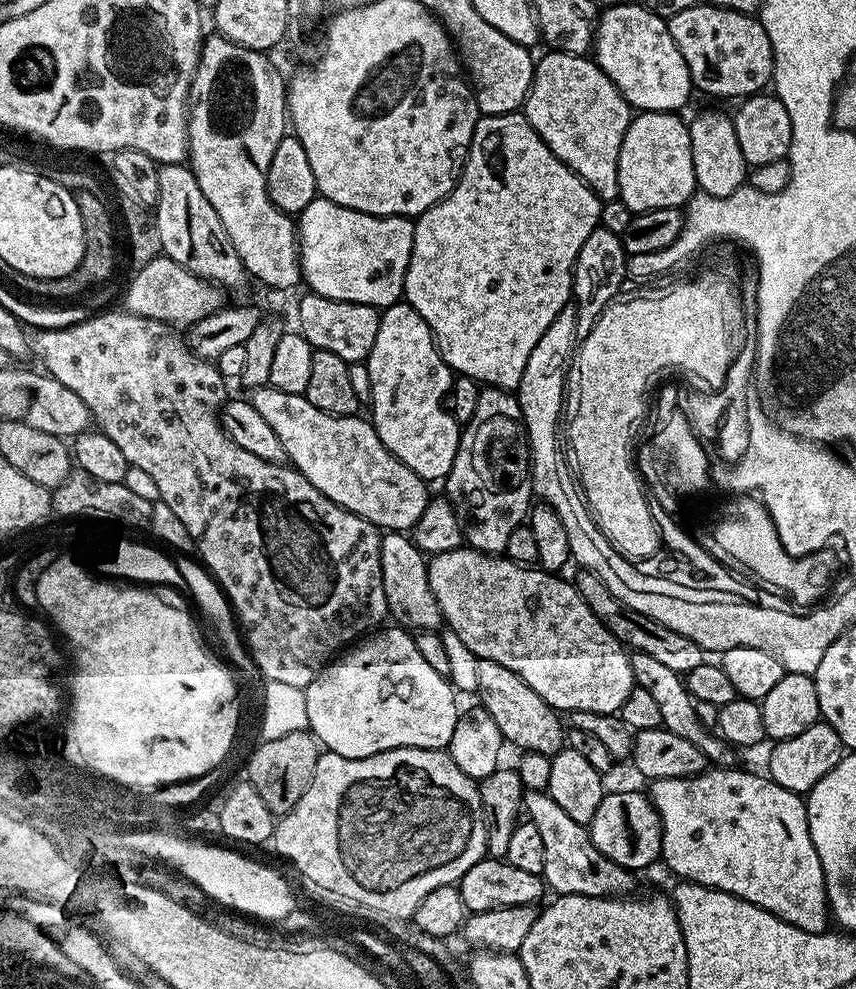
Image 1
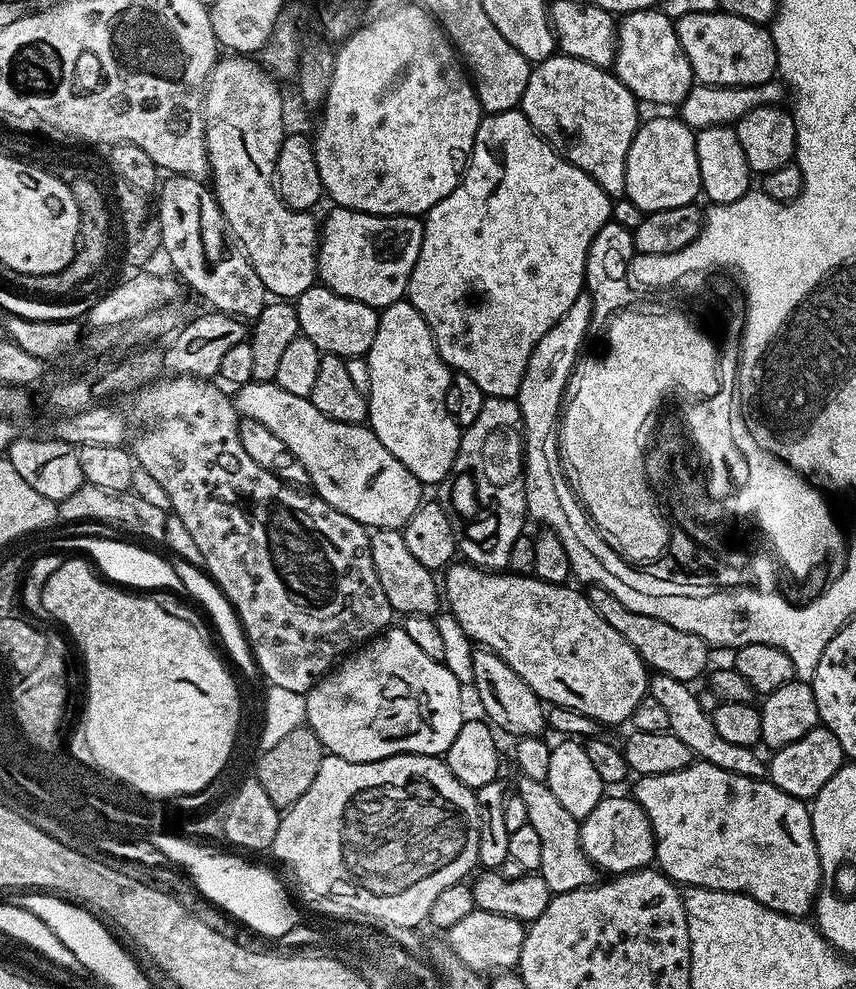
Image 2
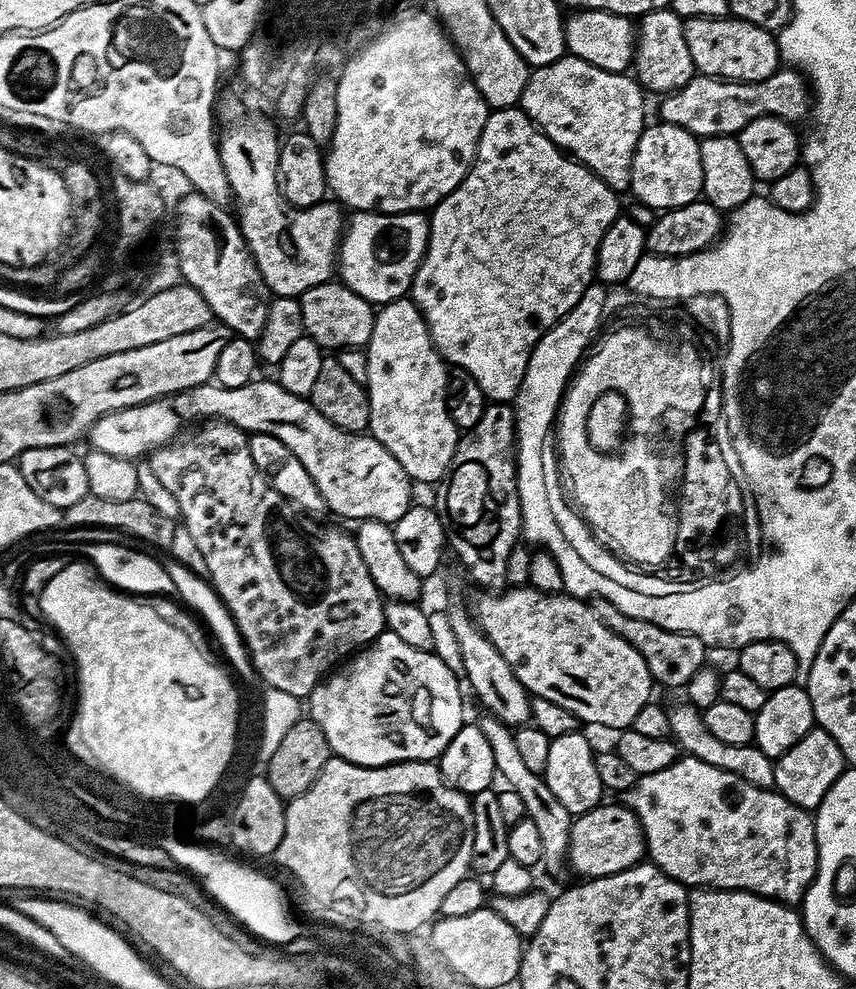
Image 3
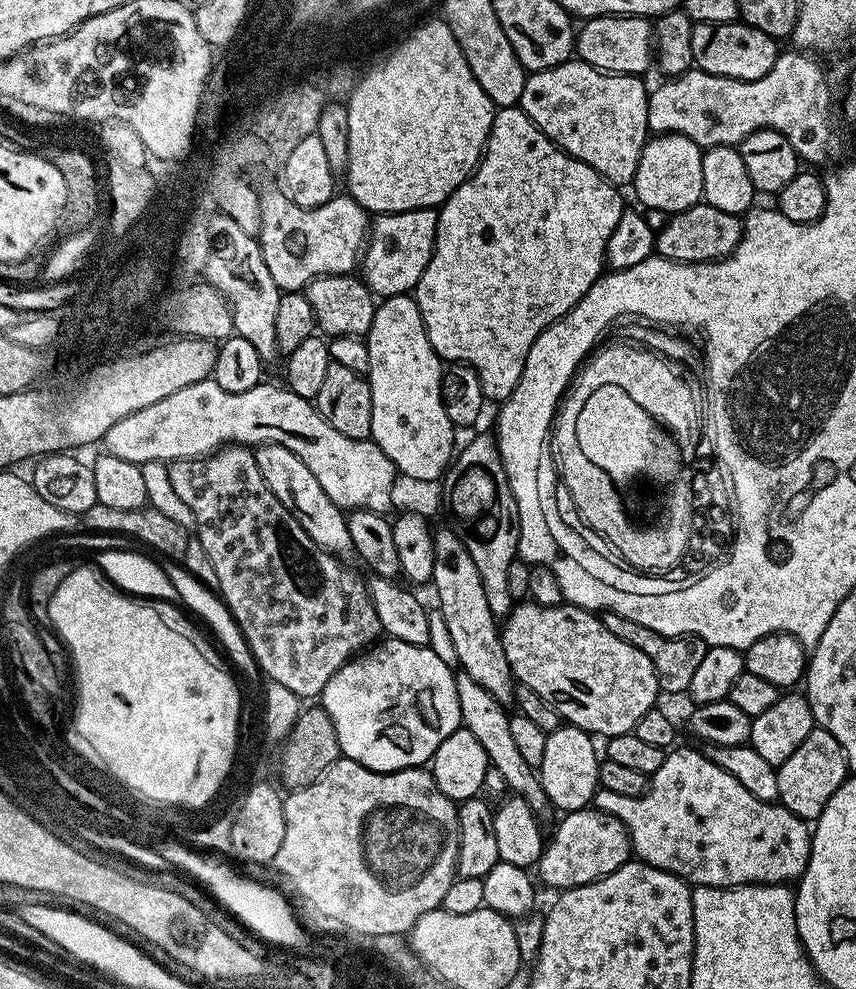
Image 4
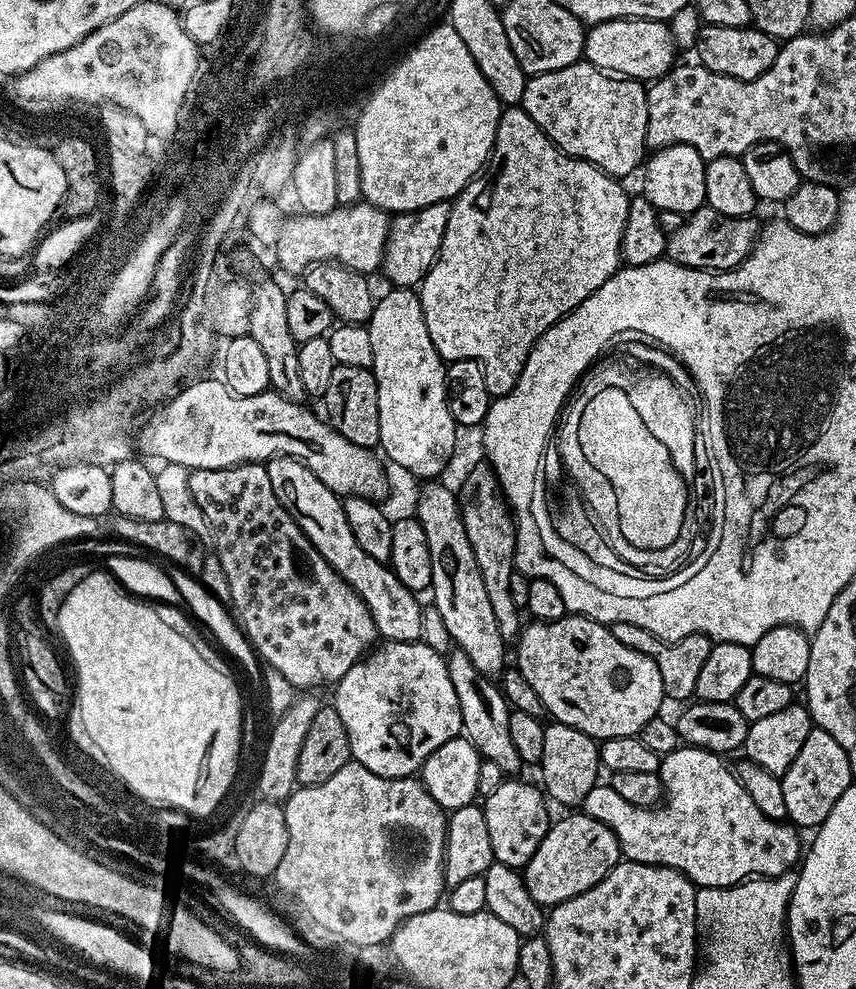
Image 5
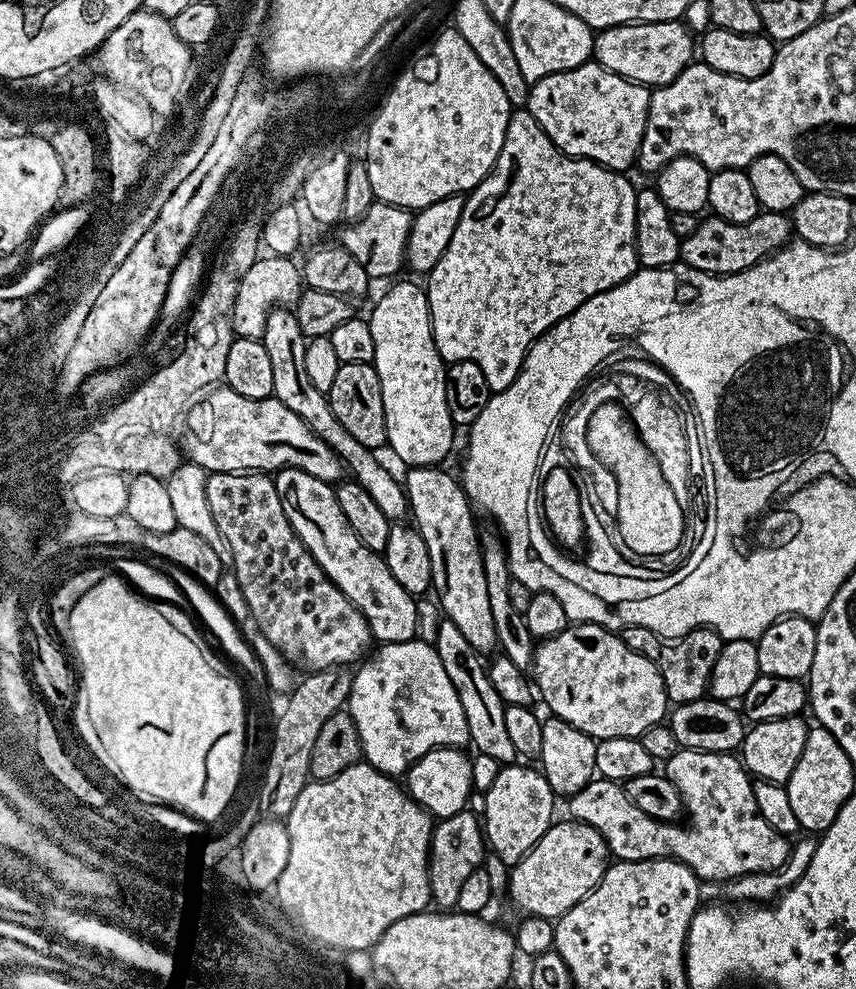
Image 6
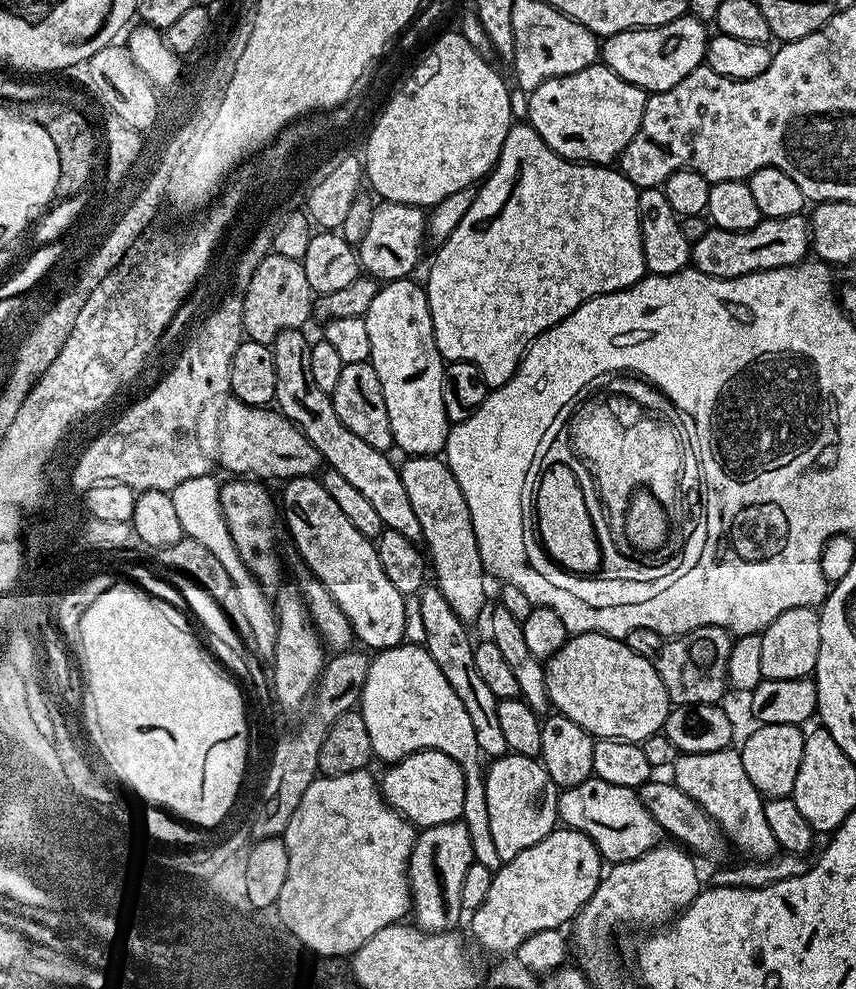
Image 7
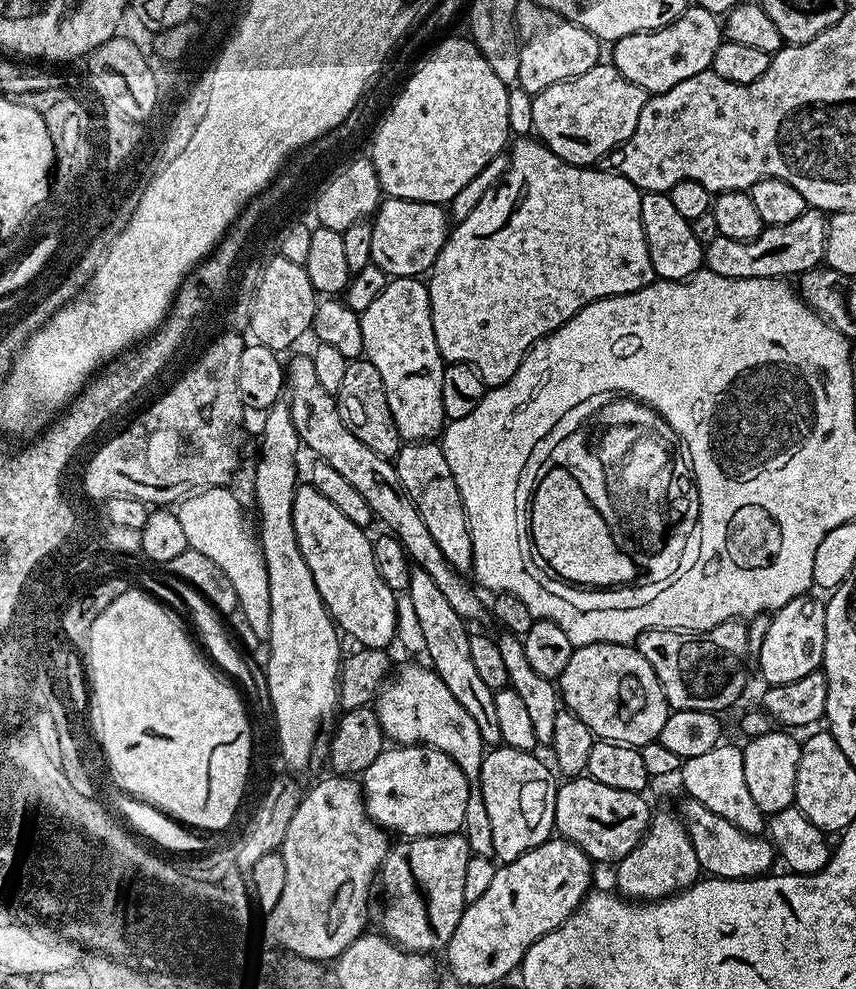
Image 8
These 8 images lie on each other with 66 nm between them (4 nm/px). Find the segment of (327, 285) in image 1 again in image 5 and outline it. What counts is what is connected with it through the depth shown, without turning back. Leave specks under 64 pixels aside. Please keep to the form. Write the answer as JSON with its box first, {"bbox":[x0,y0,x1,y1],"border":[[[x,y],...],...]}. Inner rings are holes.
{"bbox":[382,200,451,289],"border":[[[443,200],[434,202],[434,206],[426,206],[422,210],[402,212],[391,217],[382,265],[382,276],[389,280],[389,285],[411,289],[419,285],[431,270],[436,255],[440,252],[442,234],[446,234],[446,222],[450,222],[451,209],[451,203]]]}

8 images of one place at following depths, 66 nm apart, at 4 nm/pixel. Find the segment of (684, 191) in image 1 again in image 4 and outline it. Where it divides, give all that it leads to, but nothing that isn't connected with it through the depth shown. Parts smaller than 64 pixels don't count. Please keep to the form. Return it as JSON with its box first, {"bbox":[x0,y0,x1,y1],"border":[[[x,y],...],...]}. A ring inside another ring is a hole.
{"bbox":[630,132,704,214],"border":[[[666,132],[653,135],[644,144],[642,158],[638,158],[638,170],[634,174],[630,188],[636,191],[636,196],[643,203],[643,207],[654,210],[664,210],[669,214],[675,214],[686,210],[690,206],[701,203],[704,198],[702,190],[702,158],[704,152],[694,141],[682,134]]]}

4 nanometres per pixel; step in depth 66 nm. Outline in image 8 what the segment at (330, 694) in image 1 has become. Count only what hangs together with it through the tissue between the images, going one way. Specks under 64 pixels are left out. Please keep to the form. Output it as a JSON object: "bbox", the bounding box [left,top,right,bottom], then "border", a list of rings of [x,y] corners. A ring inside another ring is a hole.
{"bbox":[374,664,486,786],"border":[[[404,664],[400,669],[391,673],[390,679],[380,688],[374,700],[376,720],[380,724],[380,731],[393,745],[422,744],[425,748],[442,750],[462,770],[462,774],[469,785],[476,786],[480,783],[480,767],[484,761],[486,745],[482,734],[478,734],[478,726],[466,710],[462,710],[462,702],[450,694],[446,682],[431,667],[423,668],[420,664]]]}

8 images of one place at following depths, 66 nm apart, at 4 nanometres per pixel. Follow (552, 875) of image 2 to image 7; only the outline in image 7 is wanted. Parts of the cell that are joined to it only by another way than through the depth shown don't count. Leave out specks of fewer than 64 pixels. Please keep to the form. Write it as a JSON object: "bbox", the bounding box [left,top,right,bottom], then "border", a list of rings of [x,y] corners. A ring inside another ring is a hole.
{"bbox":[418,586,509,758],"border":[[[425,586],[418,593],[421,600],[422,614],[419,618],[426,626],[426,636],[422,643],[427,648],[430,658],[438,662],[438,670],[446,674],[446,682],[454,686],[454,694],[462,698],[462,706],[466,706],[466,714],[470,714],[470,722],[474,722],[474,734],[478,737],[478,746],[485,757],[495,758],[509,755],[506,737],[498,722],[498,700],[496,695],[484,683],[474,666],[474,640],[468,637],[469,625],[454,614],[450,602],[435,586]]]}

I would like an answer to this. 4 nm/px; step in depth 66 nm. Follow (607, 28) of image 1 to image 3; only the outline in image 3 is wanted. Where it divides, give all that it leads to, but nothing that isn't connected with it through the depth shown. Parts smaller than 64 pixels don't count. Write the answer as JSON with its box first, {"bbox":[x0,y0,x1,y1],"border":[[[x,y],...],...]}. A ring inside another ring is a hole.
{"bbox":[634,7,697,94],"border":[[[671,7],[659,8],[639,17],[636,30],[636,54],[634,57],[634,76],[641,88],[649,93],[667,94],[676,92],[692,77],[697,75],[690,50],[686,46],[684,21]]]}

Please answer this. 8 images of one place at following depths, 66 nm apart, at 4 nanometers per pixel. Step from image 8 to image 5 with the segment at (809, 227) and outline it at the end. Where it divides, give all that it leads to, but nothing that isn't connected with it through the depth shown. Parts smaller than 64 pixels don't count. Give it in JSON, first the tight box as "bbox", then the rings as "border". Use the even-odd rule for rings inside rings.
{"bbox":[667,207,761,272],"border":[[[702,207],[687,213],[682,226],[668,238],[667,259],[687,268],[697,268],[707,272],[725,272],[737,268],[752,252],[752,247],[760,238],[761,221],[752,216],[727,216],[718,210]]]}

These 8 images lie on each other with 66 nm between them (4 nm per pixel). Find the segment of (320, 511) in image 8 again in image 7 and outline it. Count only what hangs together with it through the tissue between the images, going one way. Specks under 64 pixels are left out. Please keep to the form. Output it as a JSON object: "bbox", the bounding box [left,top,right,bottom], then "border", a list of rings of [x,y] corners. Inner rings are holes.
{"bbox":[283,475,410,650],"border":[[[315,475],[291,477],[283,488],[283,523],[284,520],[288,523],[289,534],[312,571],[309,573],[330,590],[330,598],[346,614],[355,639],[359,643],[361,640],[365,645],[360,644],[368,650],[397,648],[405,643],[410,613],[404,595],[386,578],[375,543],[358,534],[358,529],[342,514],[338,502],[330,498],[326,486]]]}

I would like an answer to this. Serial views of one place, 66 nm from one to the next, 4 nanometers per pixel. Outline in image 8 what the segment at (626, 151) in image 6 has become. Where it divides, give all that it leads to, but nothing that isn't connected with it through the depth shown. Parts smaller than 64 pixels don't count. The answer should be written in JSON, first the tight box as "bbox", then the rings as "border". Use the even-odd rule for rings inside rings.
{"bbox":[532,62,649,165],"border":[[[601,62],[586,74],[575,76],[562,82],[554,82],[554,86],[546,86],[546,90],[532,96],[535,135],[568,164],[595,165],[600,159],[607,157],[624,144],[630,134],[634,134],[634,126],[638,126],[638,118],[642,114],[642,106],[646,106],[649,93],[642,91],[634,82],[622,78],[622,74],[611,62]]]}

